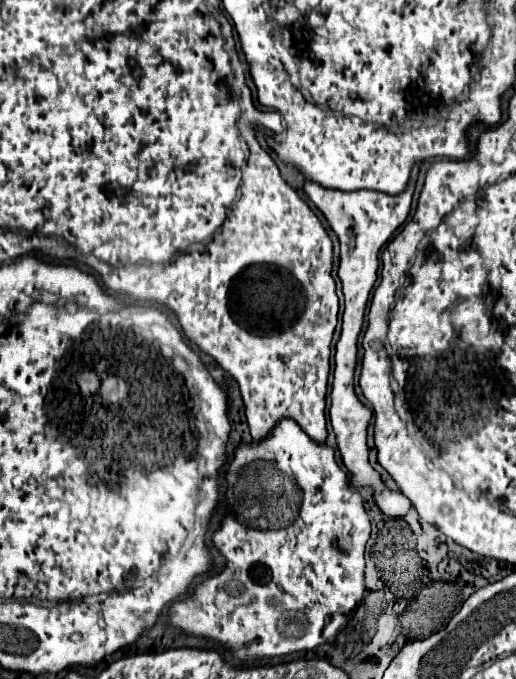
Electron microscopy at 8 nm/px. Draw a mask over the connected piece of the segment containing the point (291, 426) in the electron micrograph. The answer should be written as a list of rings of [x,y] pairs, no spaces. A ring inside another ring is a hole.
[[[282,420],[272,430],[272,436],[262,440],[260,444],[242,444],[236,448],[234,460],[226,468],[226,484],[224,484],[224,498],[226,498],[226,518],[222,520],[222,528],[216,530],[212,536],[214,546],[224,554],[226,568],[218,572],[216,576],[210,576],[206,582],[202,582],[192,598],[186,598],[170,608],[170,626],[188,634],[206,636],[214,642],[220,642],[224,648],[228,648],[236,658],[240,660],[254,660],[254,658],[274,658],[274,656],[286,656],[292,652],[312,650],[318,644],[324,642],[322,628],[328,622],[328,616],[334,612],[343,612],[351,615],[356,606],[362,600],[364,594],[364,546],[370,536],[370,520],[364,510],[360,492],[350,486],[346,472],[336,464],[334,450],[326,444],[318,444],[308,434],[302,432],[302,428],[294,420]]]

